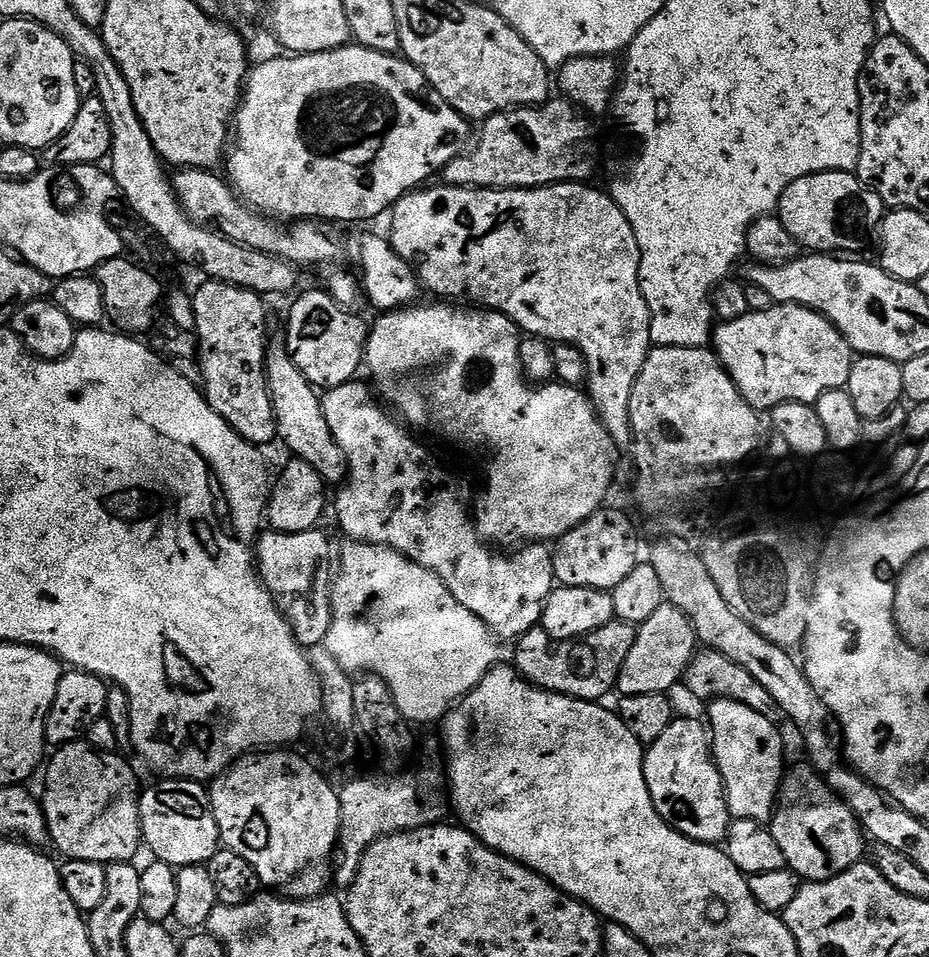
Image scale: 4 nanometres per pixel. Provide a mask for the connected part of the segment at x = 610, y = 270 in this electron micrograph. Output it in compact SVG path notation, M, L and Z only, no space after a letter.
M569 182L566 184L548 184L544 188L454 188L451 186L428 188L432 186L424 186L419 190L413 190L409 192L408 195L403 196L391 209L390 217L392 216L392 233L390 233L390 239L392 242L392 248L405 260L406 263L410 265L410 267L412 267L412 269L414 269L417 278L420 279L421 285L423 285L427 291L429 288L429 290L436 295L433 297L447 298L452 302L467 302L472 306L487 308L493 312L501 312L503 316L508 316L515 322L521 333L530 336L540 336L546 341L555 342L557 344L573 344L574 346L578 346L578 350L582 350L582 354L588 363L586 389L588 388L588 396L592 399L593 406L596 407L595 415L601 422L604 423L604 429L612 435L612 440L616 444L617 449L624 450L624 448L631 449L634 444L632 439L632 424L628 420L628 403L630 402L632 387L638 378L638 374L642 370L642 366L646 362L649 352L651 352L654 347L654 341L652 341L654 326L650 322L650 314L653 309L646 306L646 298L640 289L640 247L638 246L638 238L634 238L634 230L630 226L630 222L626 222L626 214L622 214L622 210L616 203L613 202L611 195L609 195L607 191L601 190L601 192L599 192L598 189L591 188L590 185L591 183L588 182Z

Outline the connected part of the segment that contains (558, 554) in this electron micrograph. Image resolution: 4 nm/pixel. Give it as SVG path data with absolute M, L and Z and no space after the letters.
M605 506L555 541L552 565L556 584L565 588L593 588L611 592L618 582L622 582L622 578L626 578L626 574L630 574L630 570L636 568L639 552L636 528L631 518L616 508Z

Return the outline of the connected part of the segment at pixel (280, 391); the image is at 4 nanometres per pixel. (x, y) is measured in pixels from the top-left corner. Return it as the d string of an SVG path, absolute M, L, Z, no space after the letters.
M283 339L271 341L266 367L279 443L284 443L292 451L291 455L295 459L310 462L310 466L314 466L314 470L320 472L325 485L339 485L346 465L341 457L340 448L334 442L334 434L330 434L330 426L326 426L326 414L322 414L320 405L321 393L302 374L302 370L294 366L287 343Z

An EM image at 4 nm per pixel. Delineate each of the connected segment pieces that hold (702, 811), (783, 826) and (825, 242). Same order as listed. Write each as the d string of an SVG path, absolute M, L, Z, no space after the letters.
M673 719L672 725L644 753L644 777L650 798L664 821L686 838L719 845L728 834L730 817L724 783L712 758L710 732L696 720Z
M811 766L803 767L785 775L770 827L786 854L788 868L801 881L829 880L861 863L866 836L854 813L833 794L820 773Z
M819 172L798 178L784 191L778 215L801 249L816 254L864 254L860 252L867 250L871 240L873 243L873 230L879 229L885 211L878 194L861 184L859 176L850 172Z

